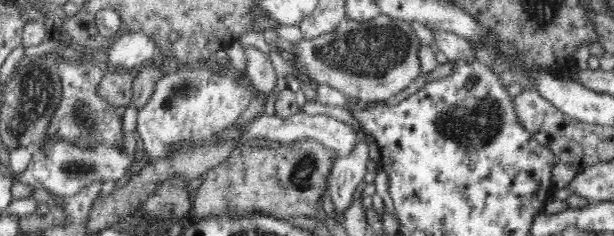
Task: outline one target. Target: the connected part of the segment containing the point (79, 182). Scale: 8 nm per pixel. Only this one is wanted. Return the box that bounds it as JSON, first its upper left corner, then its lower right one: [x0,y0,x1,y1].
[21,104,137,196]

